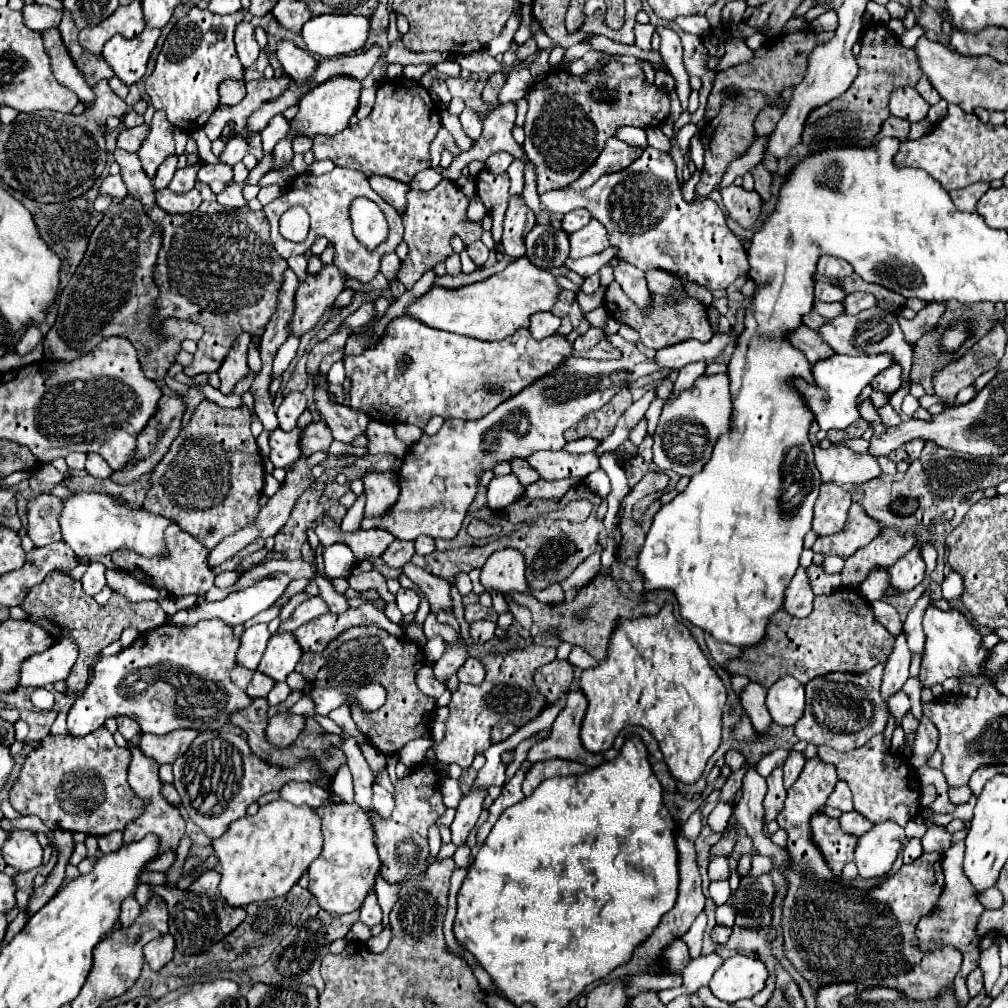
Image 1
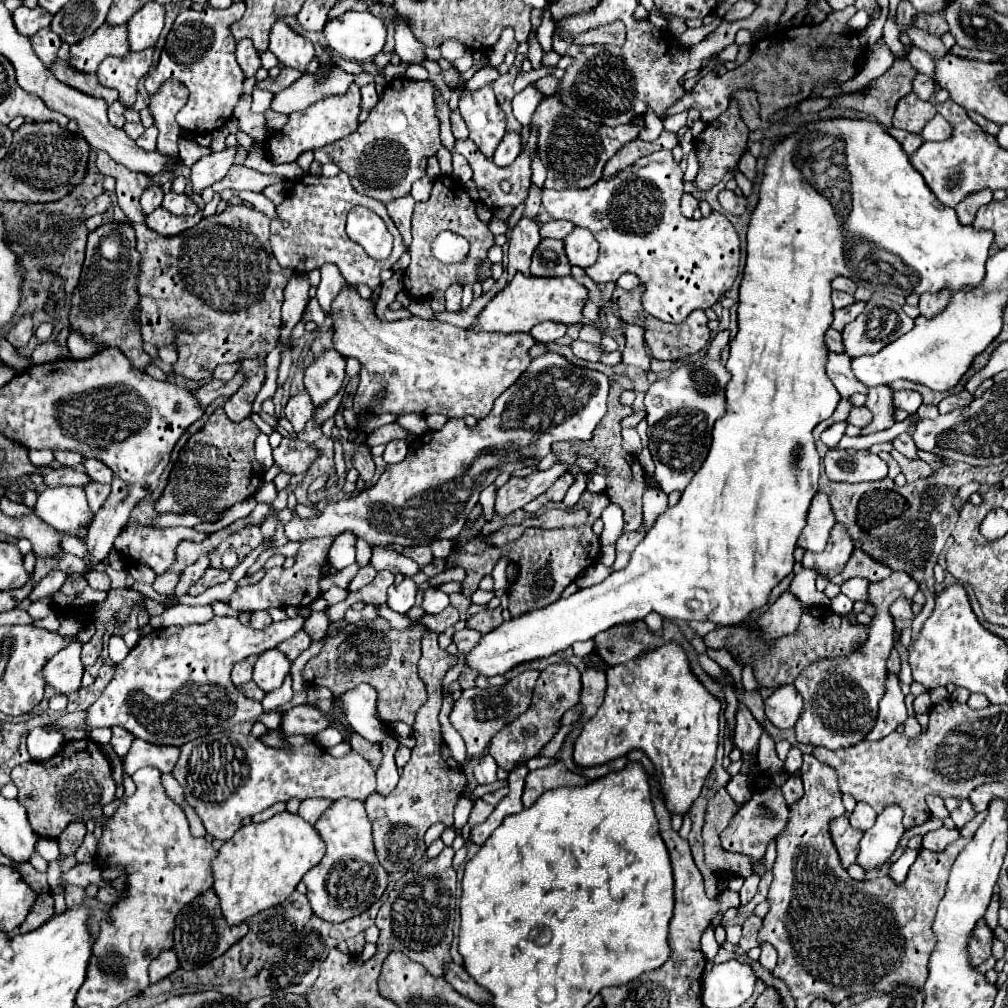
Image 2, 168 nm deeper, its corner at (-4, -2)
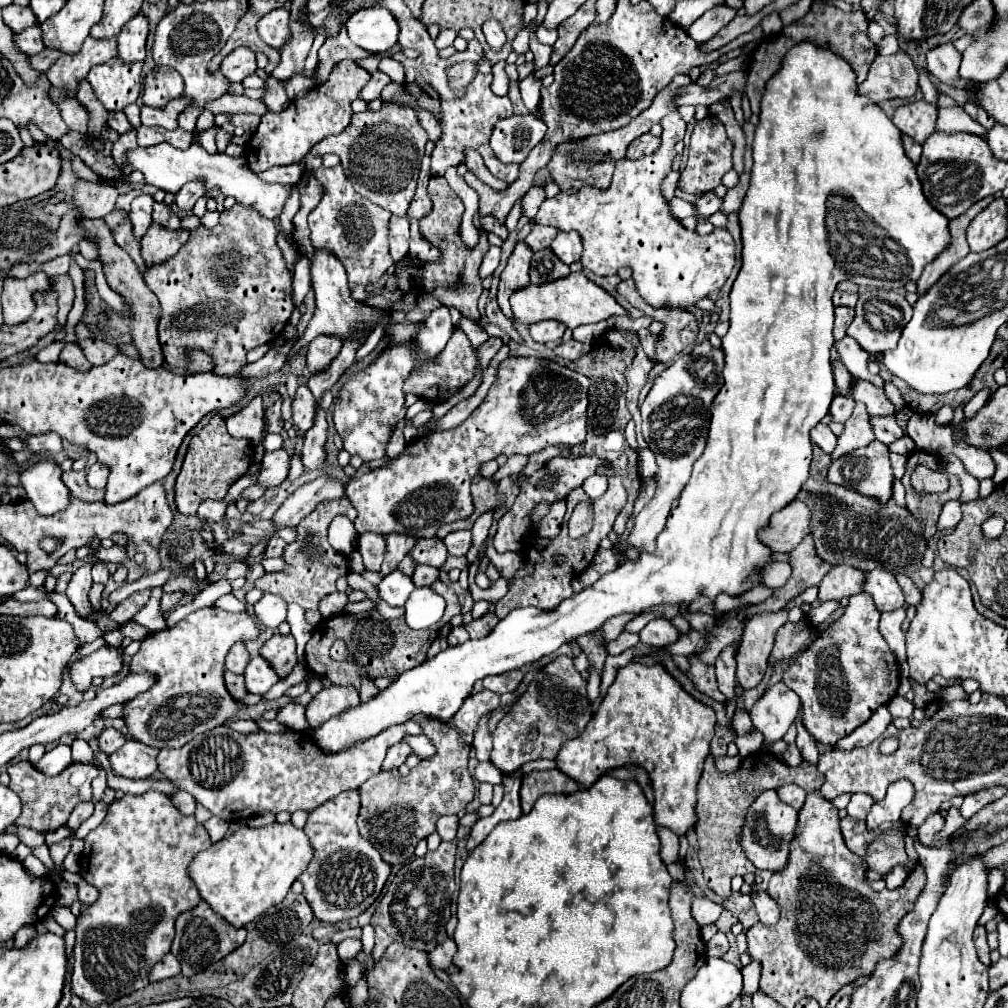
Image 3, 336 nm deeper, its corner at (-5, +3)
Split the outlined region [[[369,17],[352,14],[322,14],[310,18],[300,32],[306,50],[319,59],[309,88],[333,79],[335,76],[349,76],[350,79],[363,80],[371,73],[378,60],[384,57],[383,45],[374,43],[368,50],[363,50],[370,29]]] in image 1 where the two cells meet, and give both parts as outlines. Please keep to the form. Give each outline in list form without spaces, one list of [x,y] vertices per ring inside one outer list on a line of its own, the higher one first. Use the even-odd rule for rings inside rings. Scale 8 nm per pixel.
[[[322,14],[310,18],[300,32],[306,50],[317,59],[332,59],[362,51],[370,29],[369,17]]]
[[[374,43],[368,50],[363,50],[334,57],[332,59],[320,59],[318,67],[314,71],[309,88],[333,79],[335,76],[349,76],[350,79],[363,80],[371,73],[378,60],[384,57],[383,45]]]

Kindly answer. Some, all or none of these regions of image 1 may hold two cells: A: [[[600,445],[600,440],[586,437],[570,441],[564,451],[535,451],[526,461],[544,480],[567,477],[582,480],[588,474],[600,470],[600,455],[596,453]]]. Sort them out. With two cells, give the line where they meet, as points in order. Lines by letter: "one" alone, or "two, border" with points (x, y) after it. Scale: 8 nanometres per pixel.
A: two, border (564, 451), (580, 452), (595, 452)

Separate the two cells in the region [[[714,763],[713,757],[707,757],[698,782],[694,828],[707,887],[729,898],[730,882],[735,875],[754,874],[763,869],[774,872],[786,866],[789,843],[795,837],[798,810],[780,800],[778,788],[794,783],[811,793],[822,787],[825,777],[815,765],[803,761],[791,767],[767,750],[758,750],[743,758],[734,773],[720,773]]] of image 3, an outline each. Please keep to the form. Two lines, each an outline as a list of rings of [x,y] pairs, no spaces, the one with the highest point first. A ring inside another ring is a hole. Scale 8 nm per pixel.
[[[758,750],[743,758],[740,768],[734,773],[720,773],[714,767],[714,763],[713,757],[707,757],[698,782],[695,806],[697,822],[694,828],[699,845],[699,861],[707,887],[721,897],[729,898],[730,882],[735,875],[758,872],[757,868],[746,857],[746,853],[743,853],[738,838],[746,812],[752,802],[764,791],[778,790],[781,785],[787,783],[799,785],[807,793],[811,793],[822,787],[825,777],[815,765],[803,761],[800,765],[791,767],[783,759],[779,759],[767,750]]]
[[[766,790],[756,798],[747,810],[743,826],[739,830],[739,844],[743,853],[757,870],[778,871],[786,866],[789,843],[795,837],[798,810],[781,801],[777,790]]]

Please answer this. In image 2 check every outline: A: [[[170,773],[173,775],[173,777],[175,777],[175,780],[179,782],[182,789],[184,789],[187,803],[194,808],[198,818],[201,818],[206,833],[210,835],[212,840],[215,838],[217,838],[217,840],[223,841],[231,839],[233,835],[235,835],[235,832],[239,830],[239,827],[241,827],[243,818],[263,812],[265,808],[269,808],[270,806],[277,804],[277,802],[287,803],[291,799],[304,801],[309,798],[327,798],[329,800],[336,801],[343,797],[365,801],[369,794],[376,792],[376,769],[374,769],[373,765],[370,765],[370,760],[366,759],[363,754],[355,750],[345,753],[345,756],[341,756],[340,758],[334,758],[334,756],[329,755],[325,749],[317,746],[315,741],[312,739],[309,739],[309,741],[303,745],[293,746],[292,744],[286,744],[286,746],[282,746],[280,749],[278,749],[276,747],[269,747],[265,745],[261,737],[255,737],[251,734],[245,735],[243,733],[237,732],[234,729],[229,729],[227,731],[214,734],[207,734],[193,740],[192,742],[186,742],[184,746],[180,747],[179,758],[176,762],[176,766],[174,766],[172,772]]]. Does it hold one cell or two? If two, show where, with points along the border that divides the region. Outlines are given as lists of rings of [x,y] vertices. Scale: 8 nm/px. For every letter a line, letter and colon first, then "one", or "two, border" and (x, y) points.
A: one

